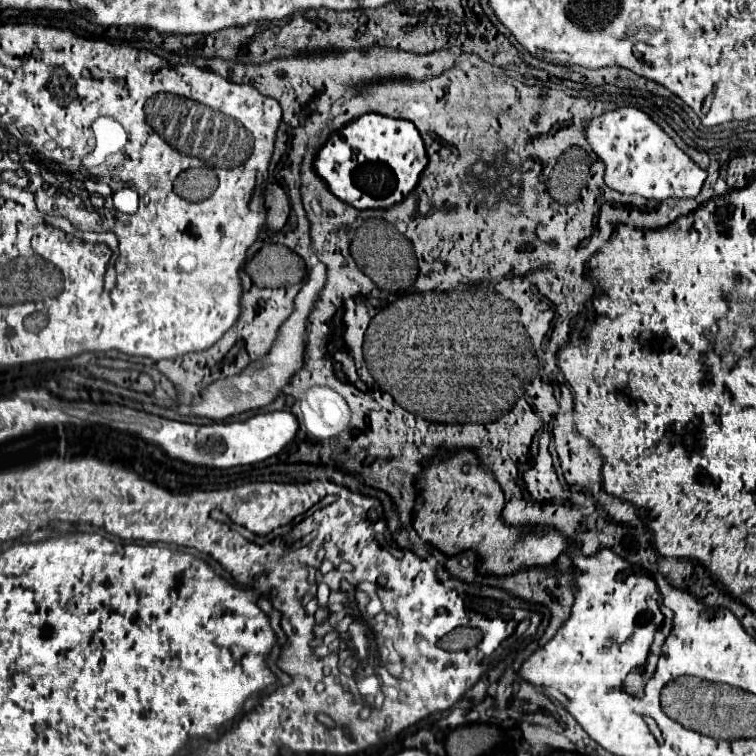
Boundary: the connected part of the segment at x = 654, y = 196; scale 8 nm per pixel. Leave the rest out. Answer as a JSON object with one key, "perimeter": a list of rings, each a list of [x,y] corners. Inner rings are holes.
{"perimeter":[[[619,108],[593,118],[587,126],[587,140],[593,152],[605,162],[605,184],[621,194],[637,194],[647,200],[695,198],[707,178],[661,126],[637,108]]]}

